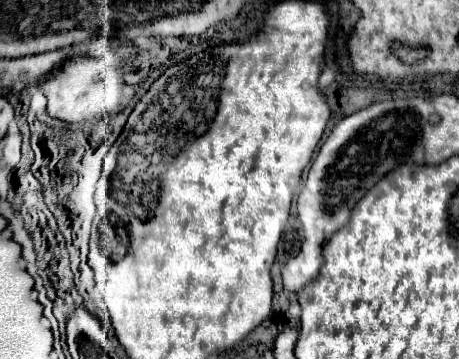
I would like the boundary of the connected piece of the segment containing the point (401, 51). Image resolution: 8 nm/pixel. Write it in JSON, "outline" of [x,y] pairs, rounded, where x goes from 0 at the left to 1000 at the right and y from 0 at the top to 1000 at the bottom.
{"outline":[[[867,125],[867,142],[863,142],[863,153],[876,159],[880,170],[906,170],[906,164],[919,164],[928,148],[932,148],[928,136],[885,136],[885,131],[876,131],[876,125]]]}

